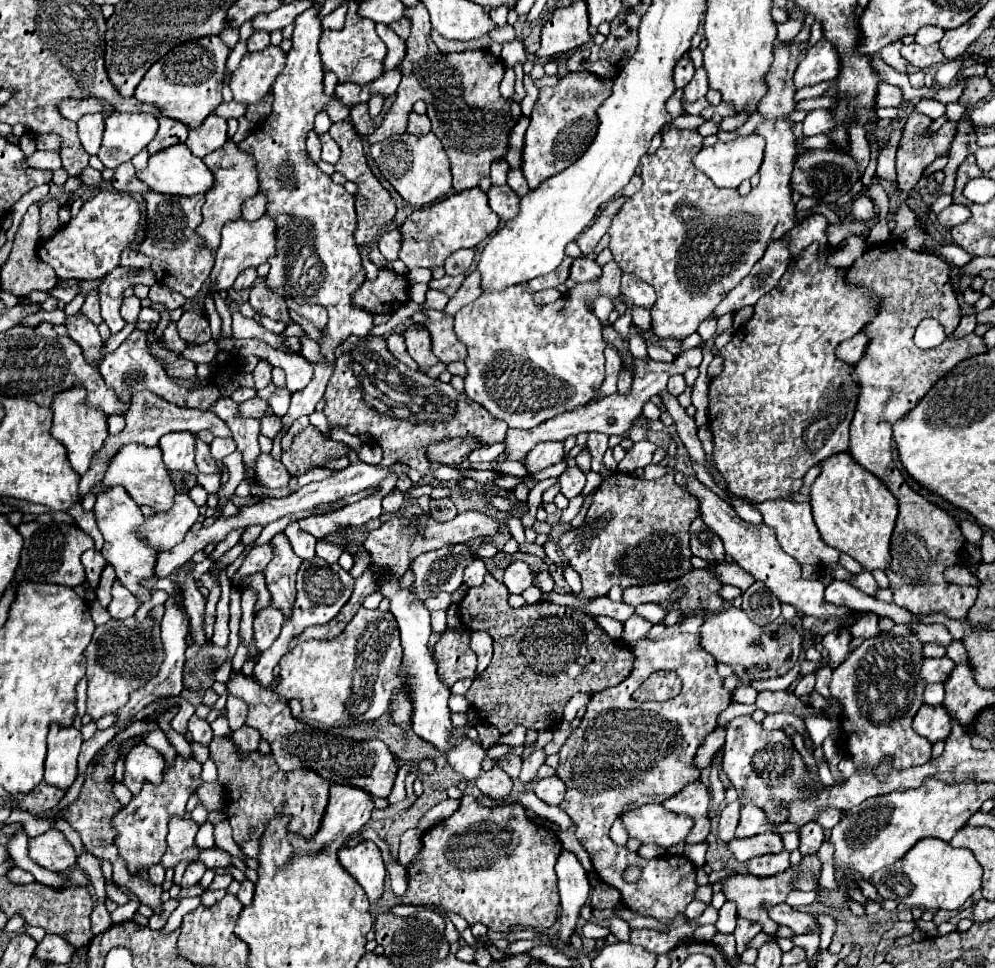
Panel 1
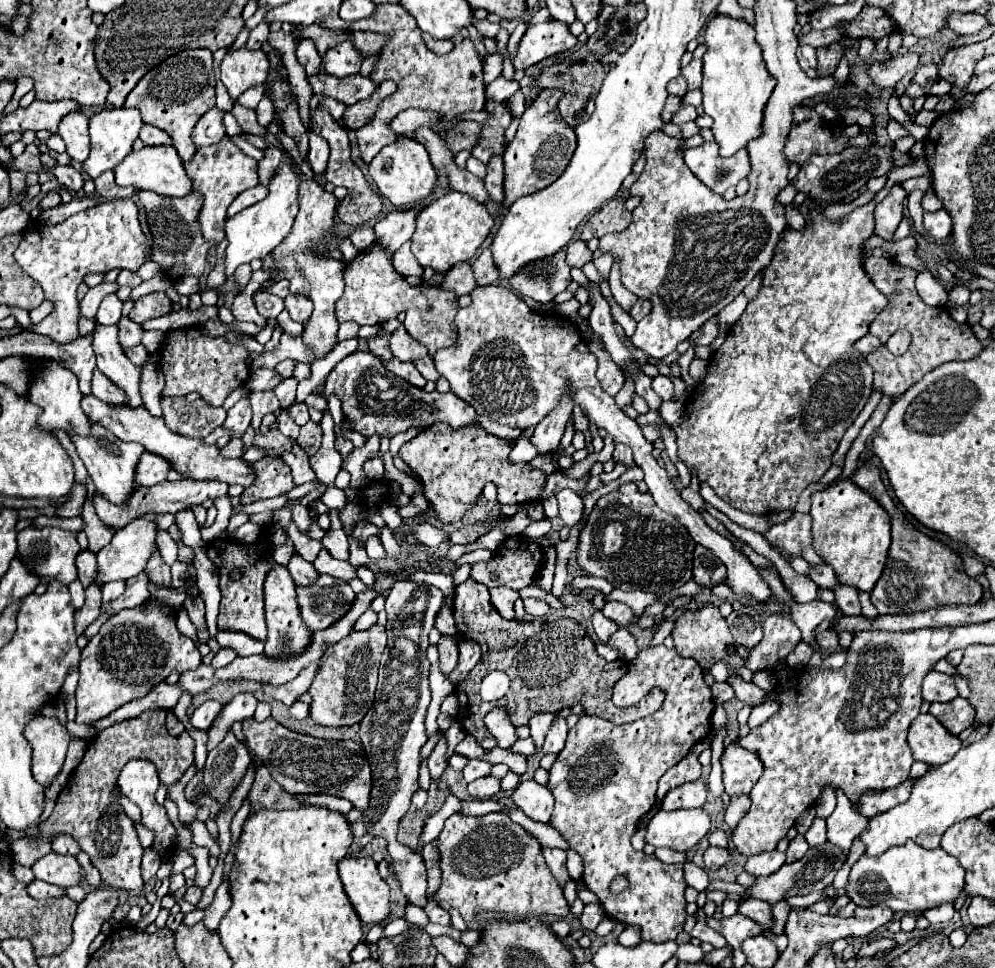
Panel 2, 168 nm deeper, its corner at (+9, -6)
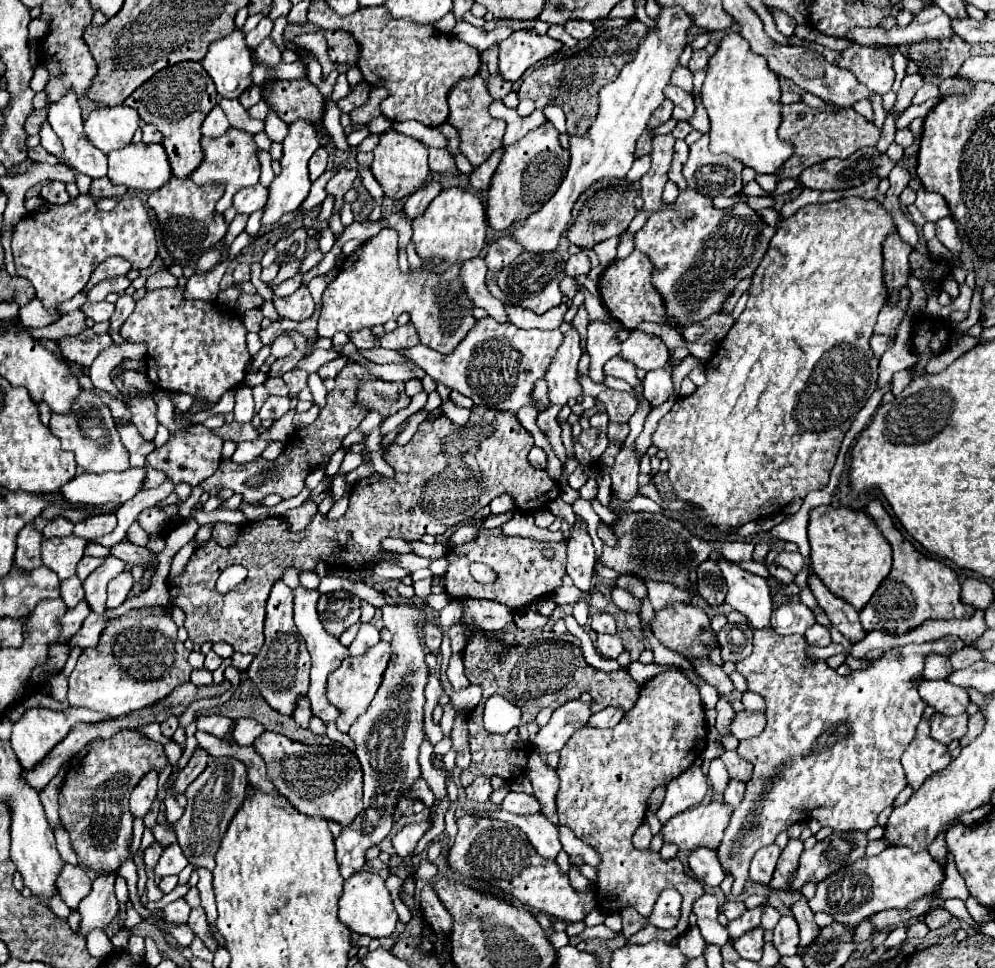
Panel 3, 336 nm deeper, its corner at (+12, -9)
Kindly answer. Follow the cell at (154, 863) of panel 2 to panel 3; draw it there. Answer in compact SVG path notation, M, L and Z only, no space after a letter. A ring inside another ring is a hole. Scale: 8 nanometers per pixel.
M158 843L150 845L150 847L144 851L144 863L146 863L146 869L154 869L156 863L158 863L158 859L160 859L160 855L162 855L162 847L160 847Z

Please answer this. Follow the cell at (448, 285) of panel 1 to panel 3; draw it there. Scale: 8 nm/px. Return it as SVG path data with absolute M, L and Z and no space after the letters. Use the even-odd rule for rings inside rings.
M482 257L470 259L462 265L460 269L460 283L464 285L464 291L468 297L472 297L476 307L486 309L492 317L496 317L498 321L508 321L502 303L490 295L488 287L484 285L484 275L486 275L486 263Z

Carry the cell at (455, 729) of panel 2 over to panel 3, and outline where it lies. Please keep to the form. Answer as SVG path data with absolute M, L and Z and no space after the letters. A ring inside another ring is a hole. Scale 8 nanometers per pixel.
M496 809L496 811L476 811L472 813L476 817L496 817L496 819L502 819L506 823L512 823L512 825L518 825L528 841L532 843L532 847L538 851L538 855L542 859L556 859L558 853L562 851L560 847L560 841L558 841L558 831L556 831L556 825L550 823L544 815L512 815L504 809Z

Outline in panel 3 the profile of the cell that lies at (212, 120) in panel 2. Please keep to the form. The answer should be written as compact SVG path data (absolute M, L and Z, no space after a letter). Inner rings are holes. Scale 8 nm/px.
M216 105L216 107L208 113L208 117L204 119L200 131L202 131L204 137L208 137L208 139L216 139L216 137L224 135L228 129L230 129L228 119L226 119L226 115L222 113L222 109Z

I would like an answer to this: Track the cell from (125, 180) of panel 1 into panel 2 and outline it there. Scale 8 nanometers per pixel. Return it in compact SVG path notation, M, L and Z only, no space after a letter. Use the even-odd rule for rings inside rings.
M107 170L103 172L99 178L93 180L95 182L95 192L105 198L105 200L113 200L113 198L131 198L135 188L127 186L127 188L121 188L115 184L115 176L113 176L113 170Z

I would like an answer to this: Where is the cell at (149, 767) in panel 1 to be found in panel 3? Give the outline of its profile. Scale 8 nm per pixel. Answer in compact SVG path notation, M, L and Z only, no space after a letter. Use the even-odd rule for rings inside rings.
M150 771L148 775L144 775L144 779L140 779L140 783L134 787L132 795L130 795L130 811L134 817L146 817L152 801L156 799L156 791L158 791L158 773Z

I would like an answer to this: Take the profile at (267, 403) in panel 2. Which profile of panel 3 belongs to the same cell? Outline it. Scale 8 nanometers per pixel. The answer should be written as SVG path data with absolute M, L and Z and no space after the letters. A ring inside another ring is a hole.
M266 379L264 387L270 395L286 395L286 391L288 391L288 387L284 385L282 379Z

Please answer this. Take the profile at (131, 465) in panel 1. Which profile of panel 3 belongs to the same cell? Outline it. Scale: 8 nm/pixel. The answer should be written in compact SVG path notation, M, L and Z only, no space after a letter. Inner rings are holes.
M90 391L80 393L70 415L52 413L50 431L52 431L52 435L56 435L62 441L62 447L66 451L74 451L76 463L82 471L100 475L106 471L126 471L130 467L130 463L128 463L130 453L124 449L124 445L114 429L110 409Z

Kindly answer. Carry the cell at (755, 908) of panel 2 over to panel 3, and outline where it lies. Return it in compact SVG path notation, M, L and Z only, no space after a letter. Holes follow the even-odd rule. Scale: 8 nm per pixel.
M728 901L728 903L724 905L724 915L726 915L730 921L736 919L736 917L740 917L744 911L746 911L746 905L744 905L742 901Z

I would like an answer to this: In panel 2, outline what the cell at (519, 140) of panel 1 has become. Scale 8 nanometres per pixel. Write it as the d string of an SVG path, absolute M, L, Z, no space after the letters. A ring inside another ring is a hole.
M487 98L485 102L485 112L491 114L483 124L481 124L481 134L479 140L475 144L475 148L471 150L471 154L481 160L483 164L487 164L487 160L491 156L495 156L495 152L505 152L503 148L503 134L507 130L507 126L511 124L511 114L507 110L507 106Z

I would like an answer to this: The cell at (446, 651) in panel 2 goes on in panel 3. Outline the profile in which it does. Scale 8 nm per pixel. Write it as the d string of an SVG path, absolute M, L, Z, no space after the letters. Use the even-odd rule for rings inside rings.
M426 621L424 629L422 629L422 639L428 645L428 649L438 655L440 645L442 645L442 631L440 631L440 627L432 625L432 621Z

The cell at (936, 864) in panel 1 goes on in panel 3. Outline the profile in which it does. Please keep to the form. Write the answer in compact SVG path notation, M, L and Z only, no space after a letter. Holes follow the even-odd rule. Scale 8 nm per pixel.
M888 847L880 855L862 857L818 883L816 895L810 899L810 909L814 913L826 911L834 915L834 921L838 923L858 925L862 919L878 911L904 909L908 903L916 903L916 899L932 895L944 881L944 875L944 867L934 861L928 851L914 853L908 847Z

